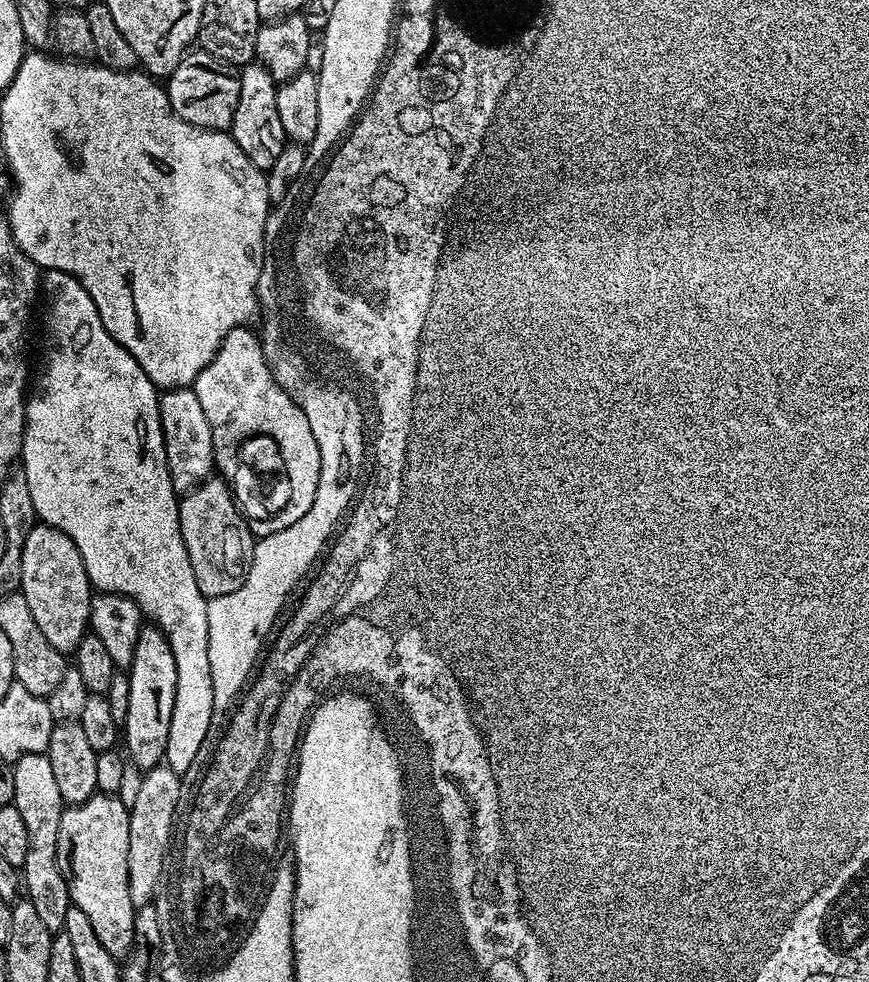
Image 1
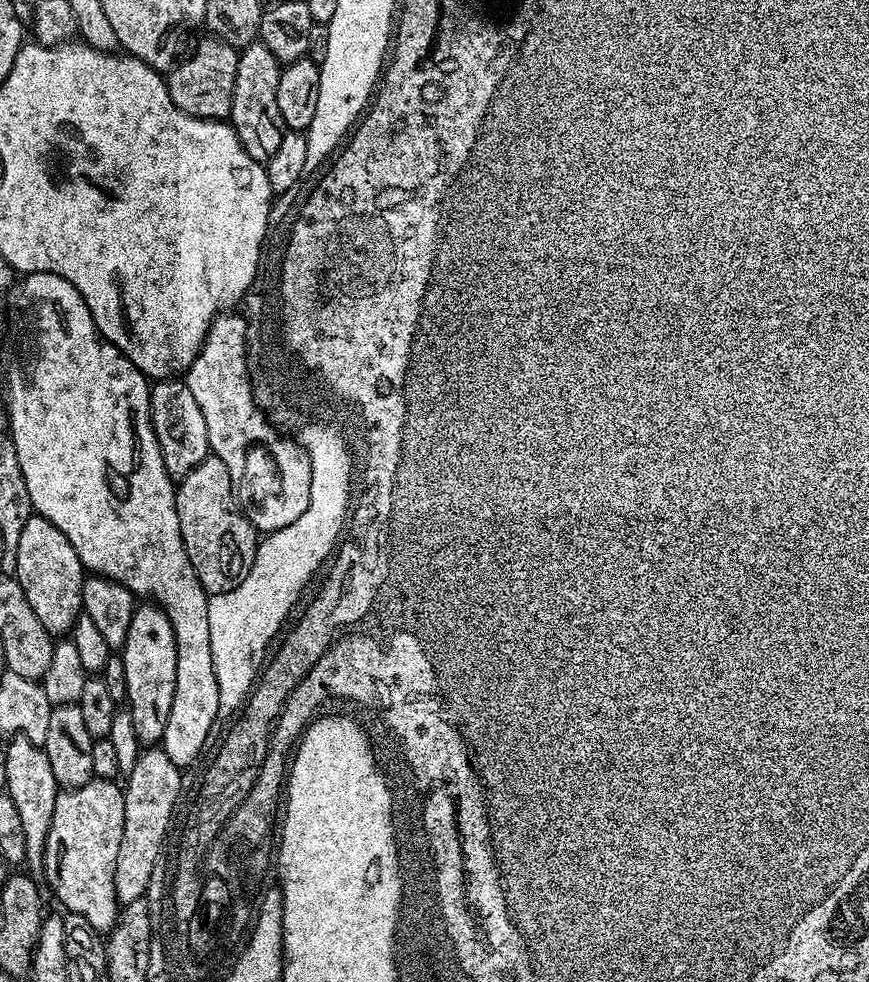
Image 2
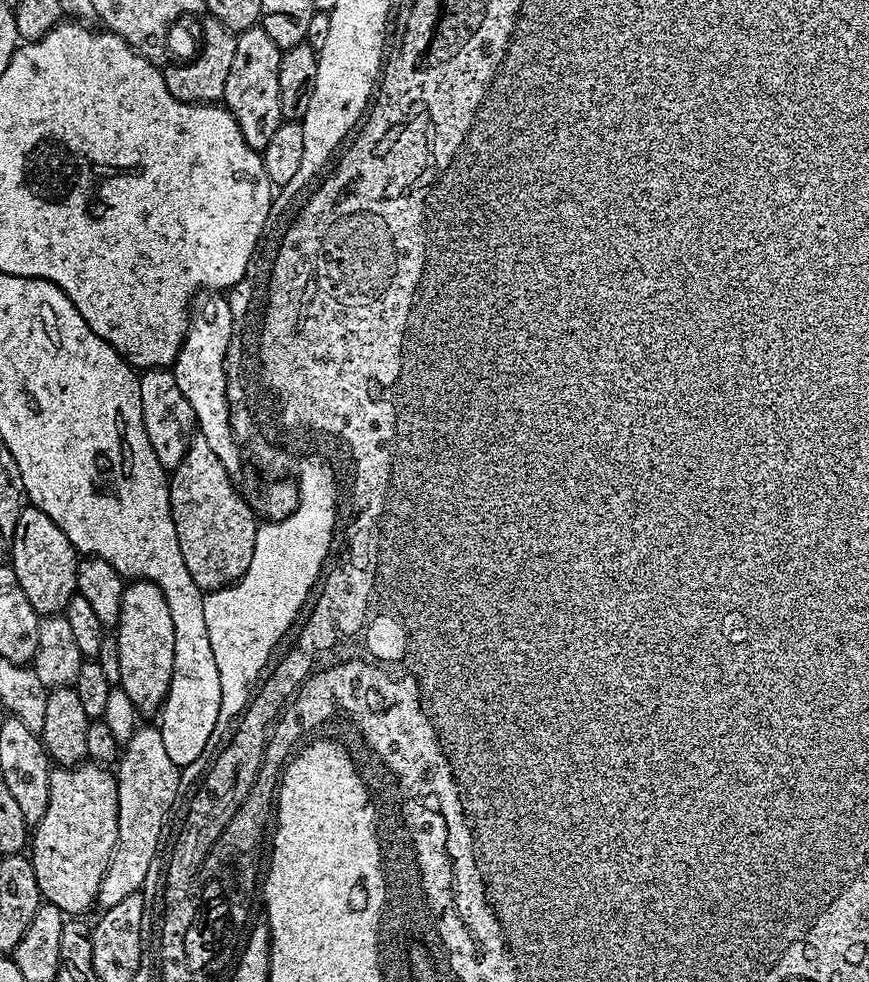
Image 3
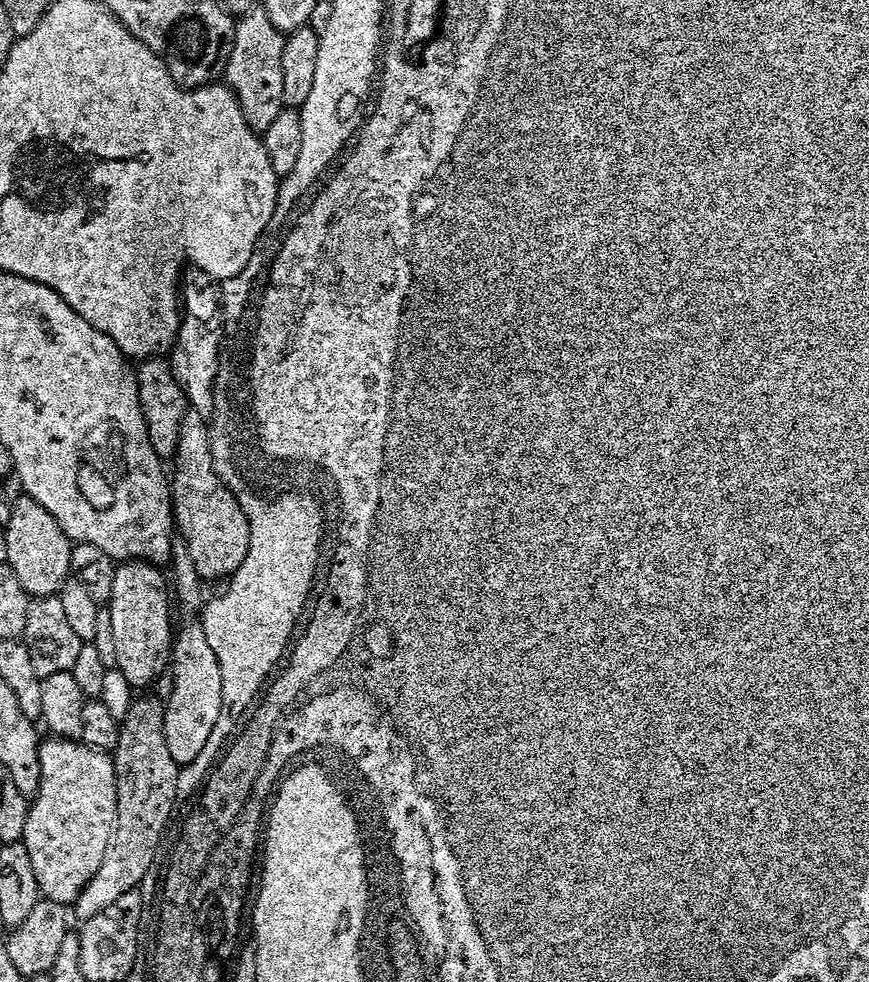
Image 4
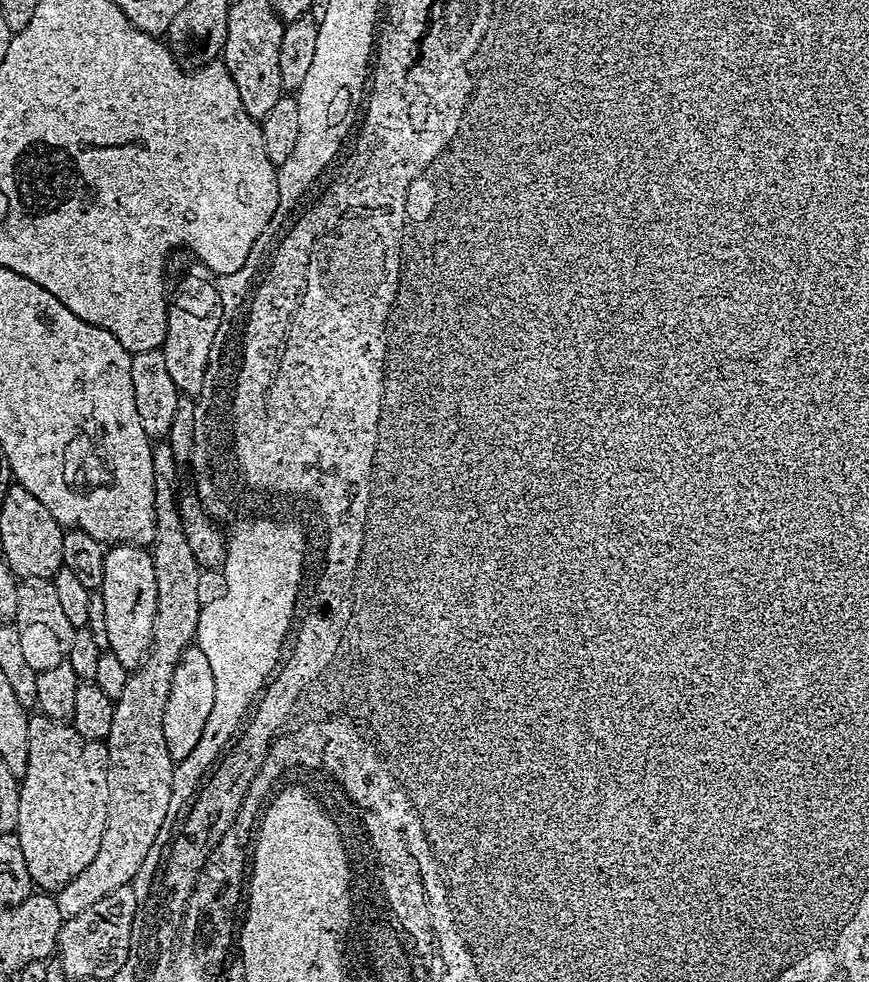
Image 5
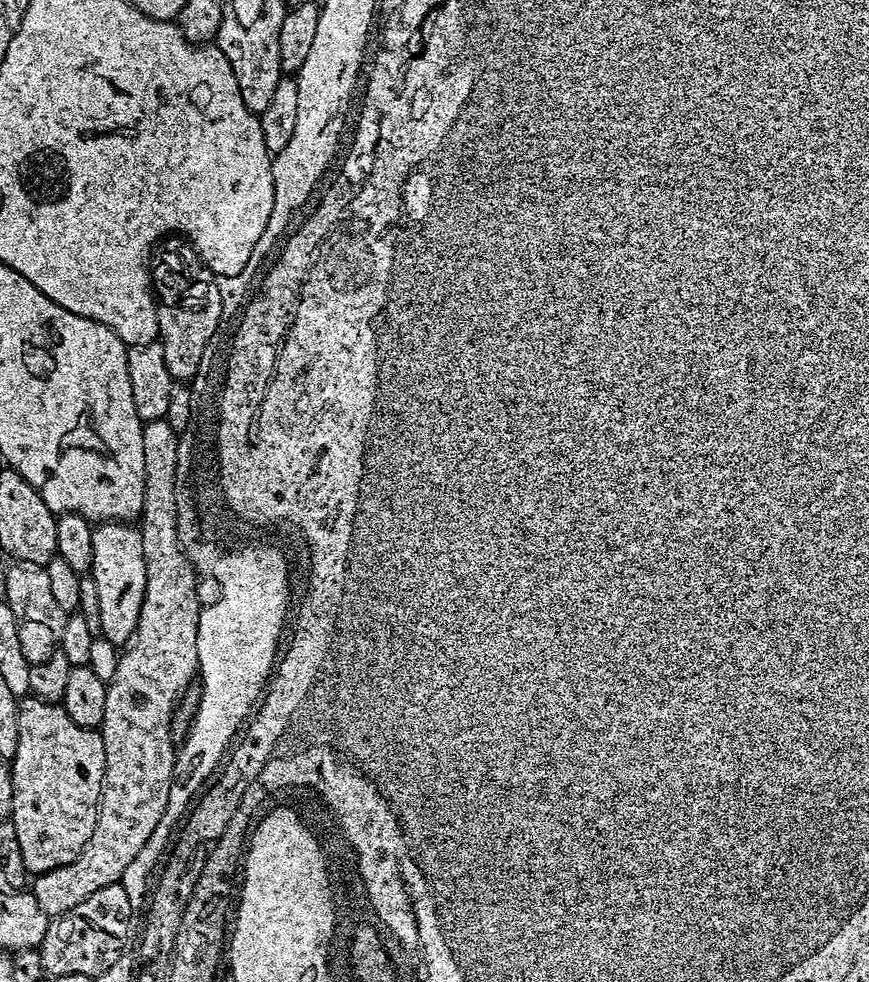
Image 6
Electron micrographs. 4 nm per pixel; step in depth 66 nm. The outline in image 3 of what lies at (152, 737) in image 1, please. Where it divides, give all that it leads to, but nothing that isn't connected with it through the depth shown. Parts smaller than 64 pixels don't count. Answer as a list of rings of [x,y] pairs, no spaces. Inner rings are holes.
[[[148,580],[131,581],[123,592],[122,609],[116,627],[116,664],[119,687],[122,688],[141,714],[155,715],[162,707],[173,674],[174,664],[174,618],[171,601],[165,598],[161,588]]]

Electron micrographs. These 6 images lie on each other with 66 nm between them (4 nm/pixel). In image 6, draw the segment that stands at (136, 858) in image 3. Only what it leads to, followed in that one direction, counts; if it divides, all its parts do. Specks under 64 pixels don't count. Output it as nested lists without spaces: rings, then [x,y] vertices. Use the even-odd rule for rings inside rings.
[[[104,772],[104,792],[100,795],[96,829],[82,854],[78,854],[74,862],[41,872],[31,881],[30,891],[49,917],[69,912],[78,902],[86,902],[90,894],[102,890],[102,886],[123,881],[126,866],[134,862],[140,844],[162,816],[165,782],[170,775],[169,772]]]

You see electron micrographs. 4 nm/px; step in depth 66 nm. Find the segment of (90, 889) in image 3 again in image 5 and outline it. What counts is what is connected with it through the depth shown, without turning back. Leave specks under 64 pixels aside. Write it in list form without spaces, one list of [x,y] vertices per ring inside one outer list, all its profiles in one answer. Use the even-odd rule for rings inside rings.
[[[43,714],[33,715],[28,721],[28,729],[30,758],[26,774],[20,780],[18,826],[15,834],[22,842],[22,855],[26,857],[33,885],[40,890],[59,890],[78,874],[82,874],[90,862],[94,862],[94,854],[98,854],[98,846],[102,846],[110,802],[108,745],[84,738],[71,723],[51,720]]]

